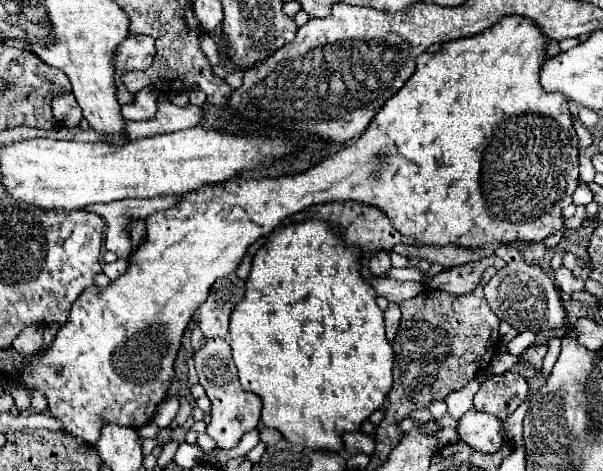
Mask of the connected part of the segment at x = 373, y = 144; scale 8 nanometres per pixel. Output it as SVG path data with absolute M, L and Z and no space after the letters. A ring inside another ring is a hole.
M504 16L492 28L488 28L480 34L460 38L454 42L444 42L442 48L434 54L428 54L428 52L420 54L416 60L416 72L412 74L412 78L404 84L404 88L400 88L400 92L396 92L382 106L382 112L374 116L368 130L358 140L344 146L344 150L326 158L324 162L316 164L314 168L310 168L302 174L296 174L296 176L280 176L280 178L258 178L258 180L254 180L250 176L238 176L238 178L232 178L228 184L208 186L208 188L202 188L200 192L192 192L188 196L182 196L182 200L176 206L150 214L146 218L146 238L136 250L132 250L132 254L128 258L128 262L130 262L128 270L120 278L112 280L108 288L98 288L98 286L88 288L88 292L82 294L72 304L70 318L58 330L48 352L44 356L40 354L40 356L32 358L30 366L24 366L24 372L18 372L18 380L32 392L42 390L48 398L48 408L50 408L52 416L64 422L64 430L68 434L82 438L88 444L96 444L100 438L100 428L104 424L110 424L110 422L120 424L120 426L130 426L136 430L142 428L144 424L152 422L158 404L166 398L166 392L168 392L170 382L174 378L174 360L178 356L184 330L190 324L194 312L200 308L200 304L206 302L206 296L208 296L212 284L218 278L232 274L238 268L238 264L242 262L248 246L252 246L258 238L268 236L270 232L274 232L276 226L280 226L282 220L286 220L288 216L298 214L298 212L302 212L314 204L334 202L334 200L338 200L338 202L356 200L356 202L378 206L380 210L386 212L386 216L390 216L394 228L400 234L412 236L422 244L460 244L466 248L478 248L478 246L484 246L490 242L494 242L494 244L510 244L510 242L518 242L518 240L540 242L548 234L560 230L564 224L562 208L572 204L574 188L580 182L578 180L578 136L576 136L576 130L572 126L572 112L568 106L568 98L564 94L546 92L540 86L540 68L548 58L546 46L548 46L548 38L542 34L542 30L530 18Z

